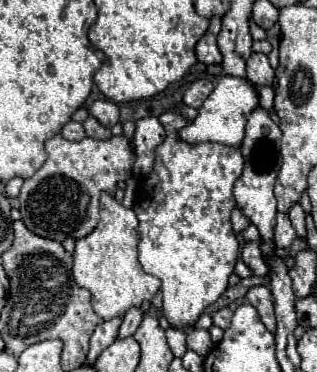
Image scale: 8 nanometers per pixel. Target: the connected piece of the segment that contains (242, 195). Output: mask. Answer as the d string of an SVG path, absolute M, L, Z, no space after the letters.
M255 109L251 113L249 121L247 121L245 137L243 137L243 143L241 143L241 153L243 153L243 159L245 159L245 169L243 169L241 177L235 181L233 195L235 195L237 207L241 209L241 213L245 217L249 217L253 225L257 225L257 229L261 233L261 239L265 239L263 245L261 245L263 247L263 255L269 255L275 249L271 237L273 237L275 215L277 215L277 209L275 209L277 201L275 201L275 195L273 195L273 185L275 185L279 167L281 167L279 141L281 141L281 131L271 121L269 113L263 111L263 109Z

